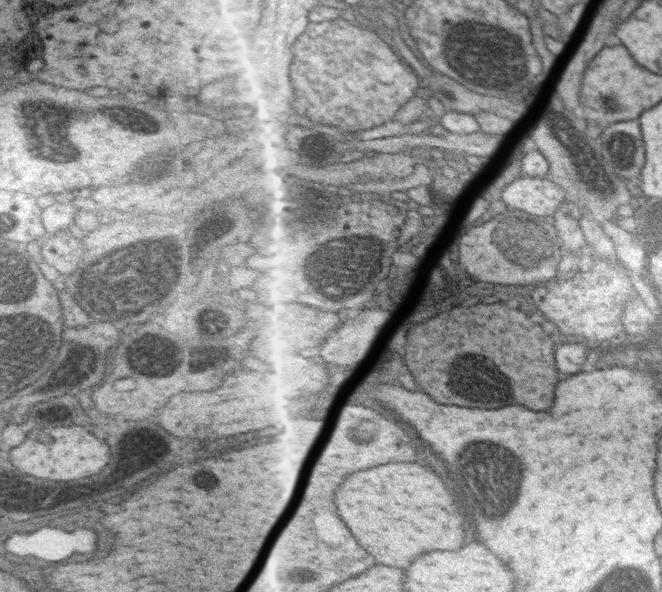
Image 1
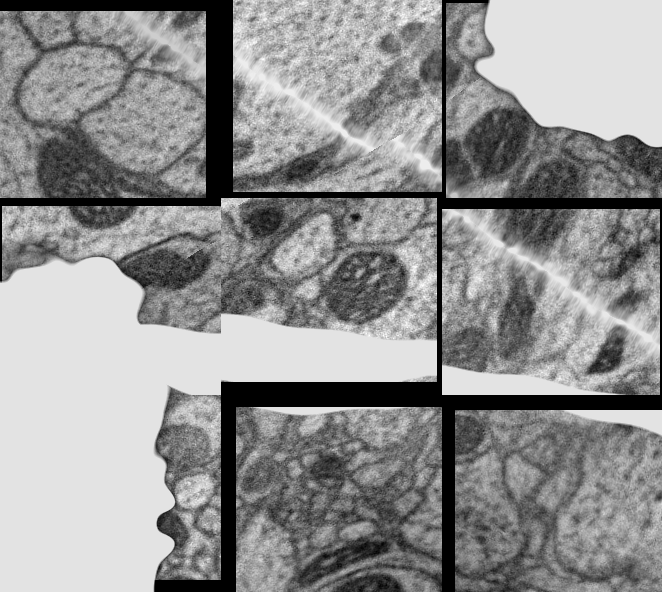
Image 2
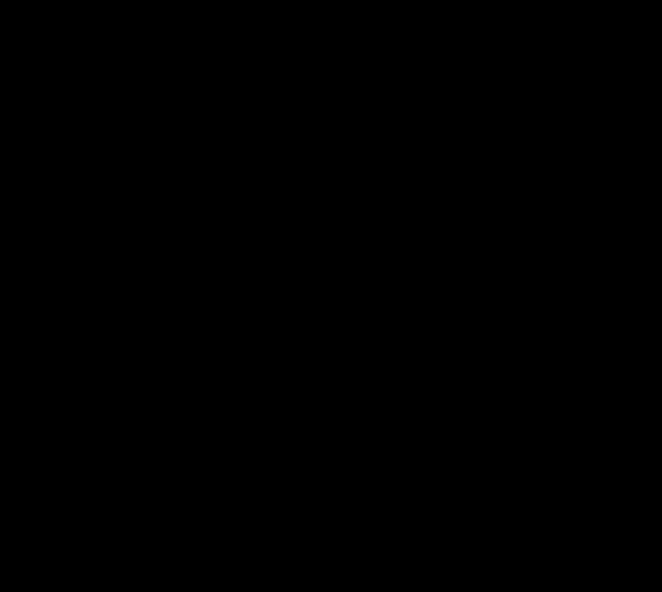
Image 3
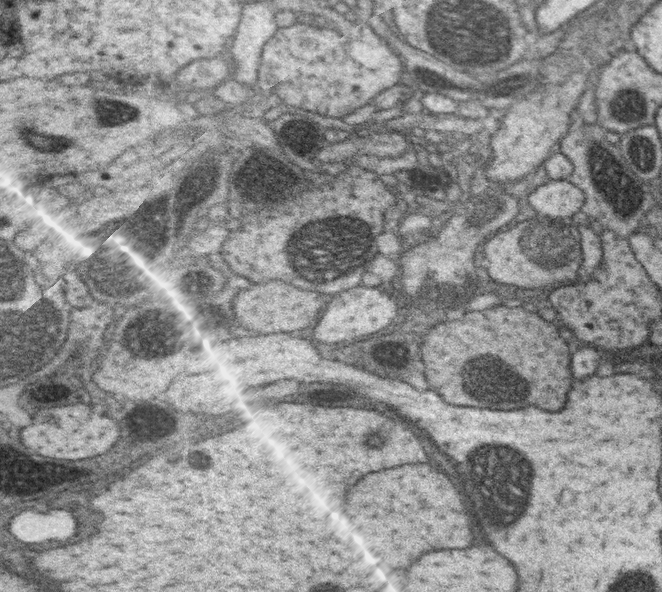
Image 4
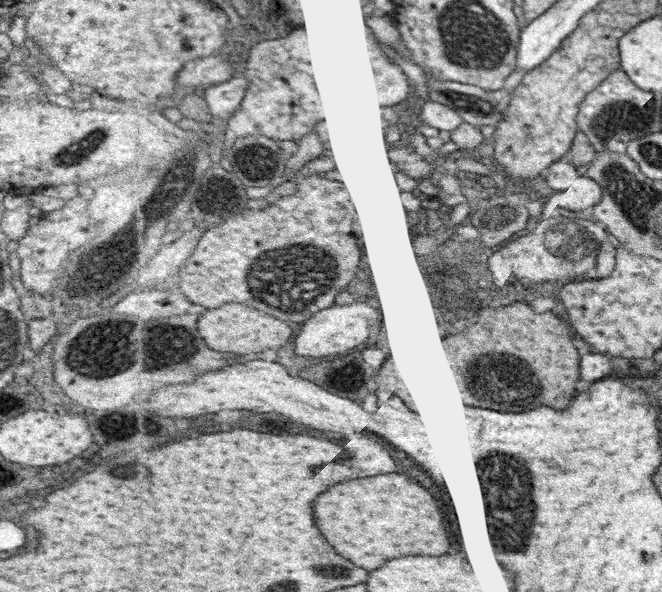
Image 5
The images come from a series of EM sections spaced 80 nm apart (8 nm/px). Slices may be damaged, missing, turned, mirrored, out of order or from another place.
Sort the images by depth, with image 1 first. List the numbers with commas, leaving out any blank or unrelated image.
1, 4, 2, 5

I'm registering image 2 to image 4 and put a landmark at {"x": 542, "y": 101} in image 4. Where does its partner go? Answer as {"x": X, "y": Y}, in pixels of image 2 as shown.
{"x": 260, "y": 591}

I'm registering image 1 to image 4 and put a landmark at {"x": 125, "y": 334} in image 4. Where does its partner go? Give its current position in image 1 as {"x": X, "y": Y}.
{"x": 124, "y": 352}

